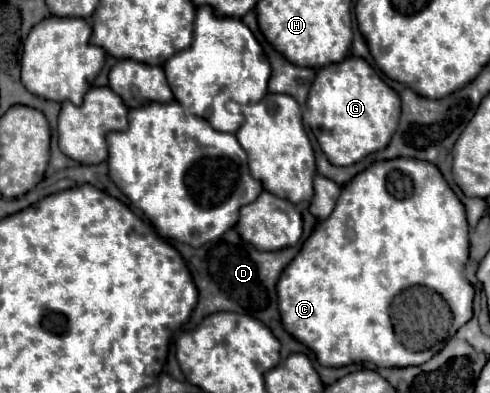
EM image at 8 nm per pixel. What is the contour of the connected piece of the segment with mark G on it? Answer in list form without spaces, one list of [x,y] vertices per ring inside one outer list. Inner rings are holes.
[[[346,57],[340,63],[318,69],[308,95],[308,125],[332,165],[352,165],[370,153],[382,151],[400,117],[400,97],[360,57]]]

